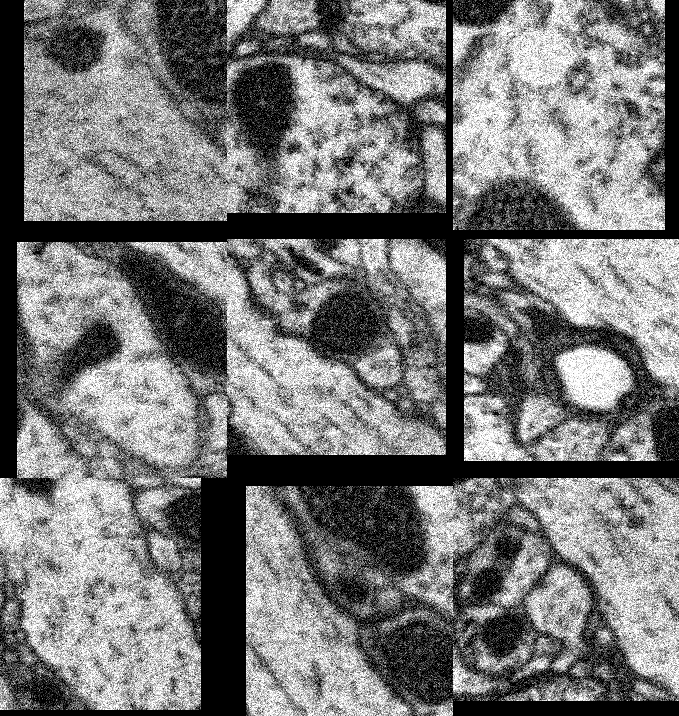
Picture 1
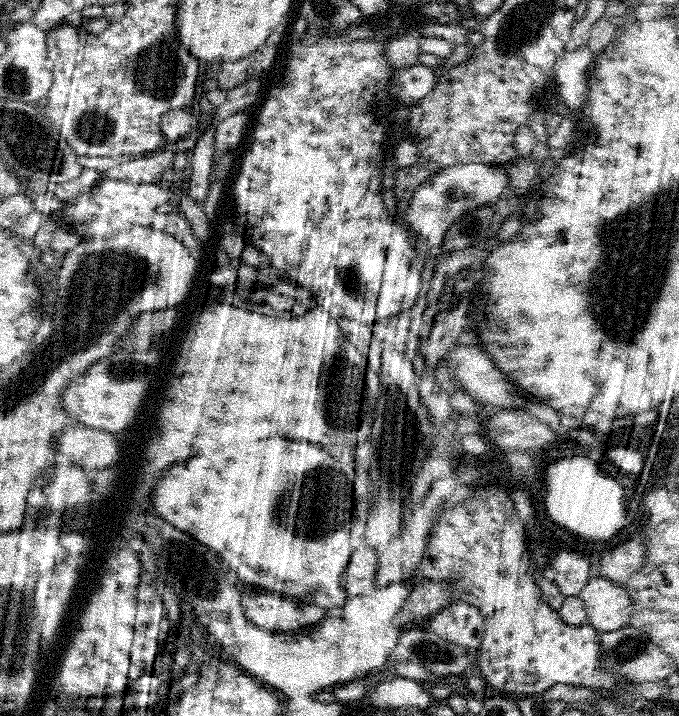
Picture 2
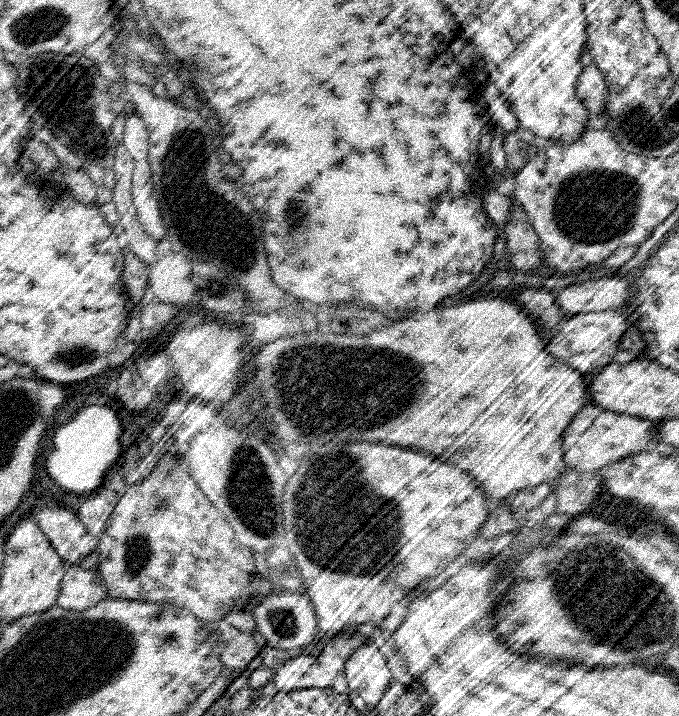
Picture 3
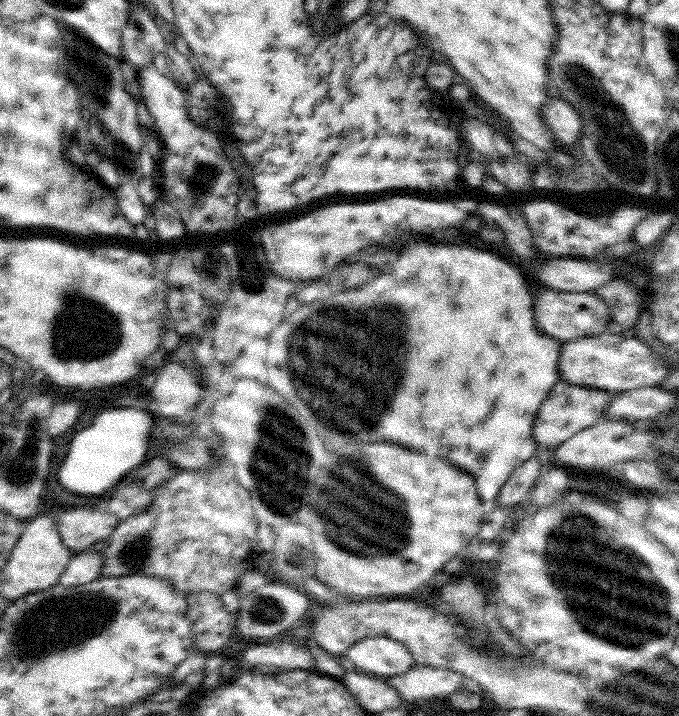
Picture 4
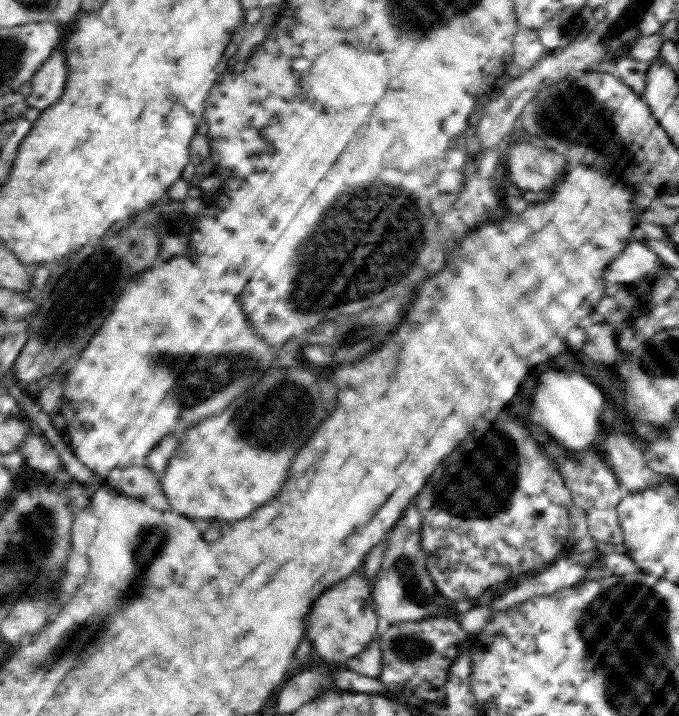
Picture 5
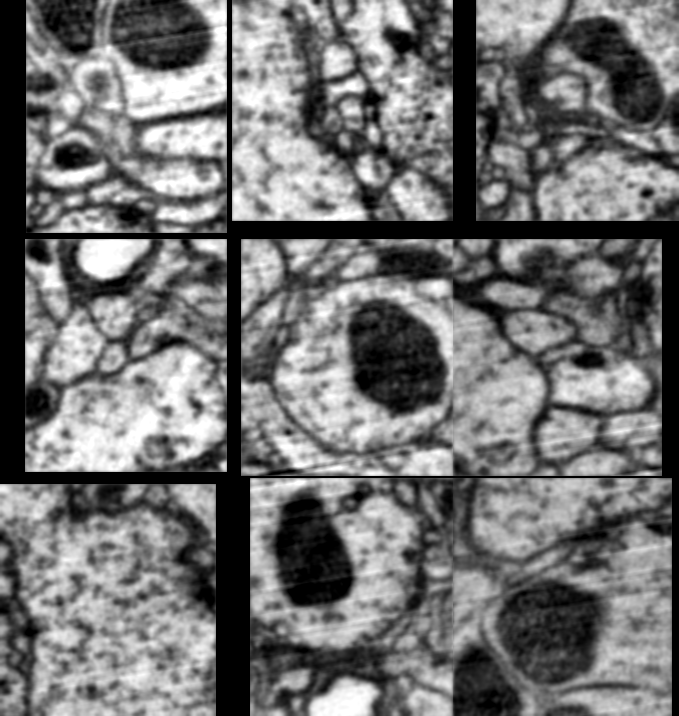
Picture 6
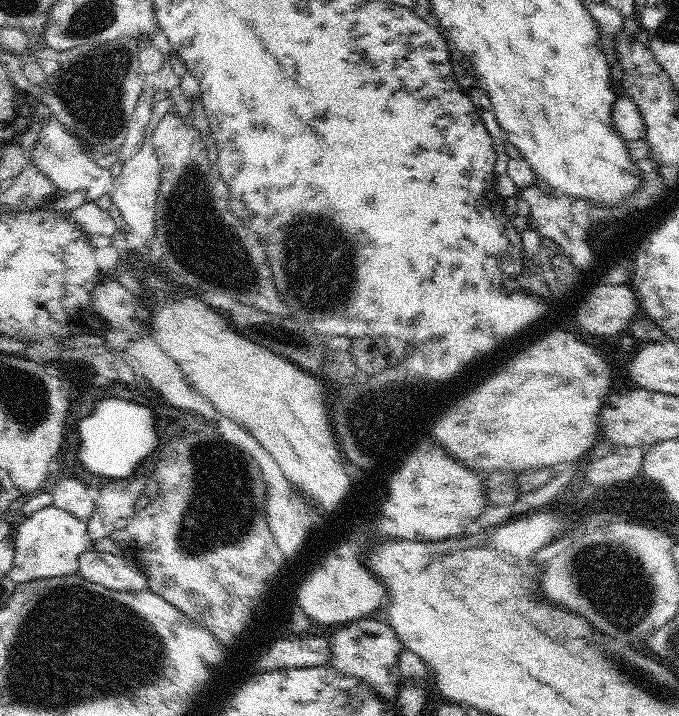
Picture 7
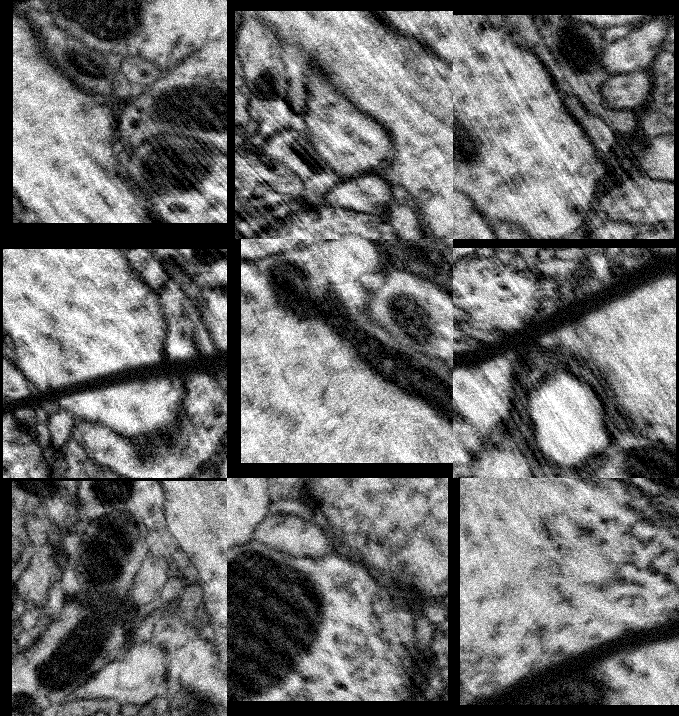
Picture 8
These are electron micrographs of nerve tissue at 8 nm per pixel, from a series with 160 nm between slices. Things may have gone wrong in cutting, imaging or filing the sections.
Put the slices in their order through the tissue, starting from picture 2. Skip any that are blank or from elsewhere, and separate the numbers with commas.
2, 6, 4, 3, 7, 8, 5, 1

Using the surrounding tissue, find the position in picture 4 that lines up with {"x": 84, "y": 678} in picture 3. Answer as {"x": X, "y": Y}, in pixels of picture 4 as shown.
{"x": 74, "y": 642}

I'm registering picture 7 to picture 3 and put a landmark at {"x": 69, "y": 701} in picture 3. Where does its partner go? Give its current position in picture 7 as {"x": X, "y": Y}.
{"x": 101, "y": 678}

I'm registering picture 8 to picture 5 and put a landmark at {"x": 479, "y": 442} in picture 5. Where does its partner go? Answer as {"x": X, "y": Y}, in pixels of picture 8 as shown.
{"x": 665, "y": 456}

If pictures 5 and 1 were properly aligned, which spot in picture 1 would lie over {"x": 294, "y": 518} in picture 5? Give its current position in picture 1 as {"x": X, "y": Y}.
{"x": 635, "y": 495}

